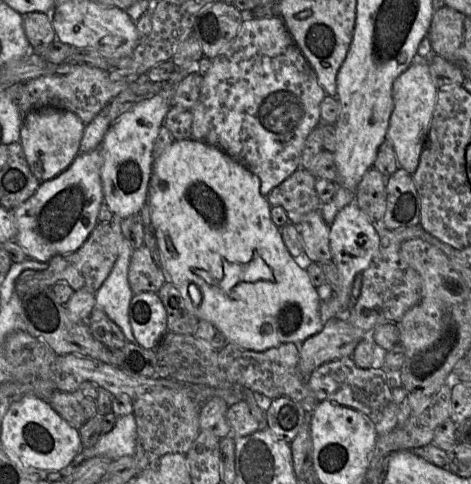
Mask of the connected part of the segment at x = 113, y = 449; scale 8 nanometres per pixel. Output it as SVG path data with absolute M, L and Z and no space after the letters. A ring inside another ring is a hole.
M133 413L118 417L114 428L108 433L102 433L97 443L90 448L81 447L81 451L73 461L73 468L92 457L107 457L117 460L133 455L136 450L137 427Z

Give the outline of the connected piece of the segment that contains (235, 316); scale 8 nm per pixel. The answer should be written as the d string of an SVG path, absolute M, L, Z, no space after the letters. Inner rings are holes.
M193 138L174 141L153 162L152 175L149 182L149 205L152 222L155 229L156 241L161 253L166 281L178 287L187 306L199 320L206 320L215 325L225 336L227 342L256 352L263 352L278 347L284 343L301 345L307 338L315 335L323 328L319 307L321 300L316 288L312 285L305 270L310 261L304 252L297 258L292 258L281 239L280 229L271 220L270 204L260 193L259 178L249 171L243 164L230 157L220 148L208 145Z

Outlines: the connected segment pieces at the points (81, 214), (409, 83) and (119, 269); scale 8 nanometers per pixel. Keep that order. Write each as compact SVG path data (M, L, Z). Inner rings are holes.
M100 148L80 153L59 176L40 181L36 192L12 210L17 226L15 241L29 259L49 262L57 255L77 250L98 224L98 213L104 202L101 182L103 158Z
M417 58L393 83L393 110L390 116L386 138L392 142L398 166L413 177L423 152L429 131L438 88L434 84L428 63Z
M124 237L117 260L95 295L95 308L104 312L119 326L128 343L135 343L128 314L130 300L134 295L128 281L132 253L133 248Z

